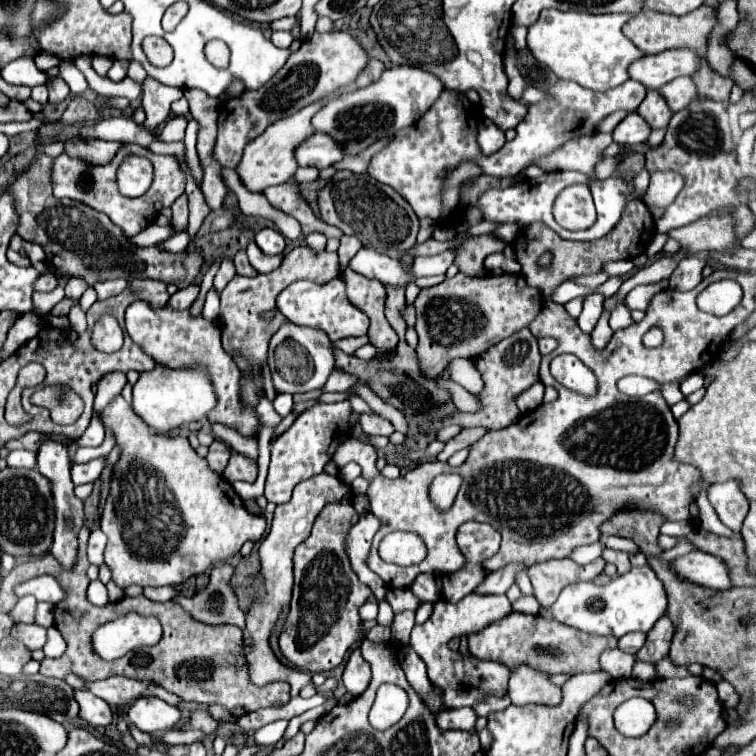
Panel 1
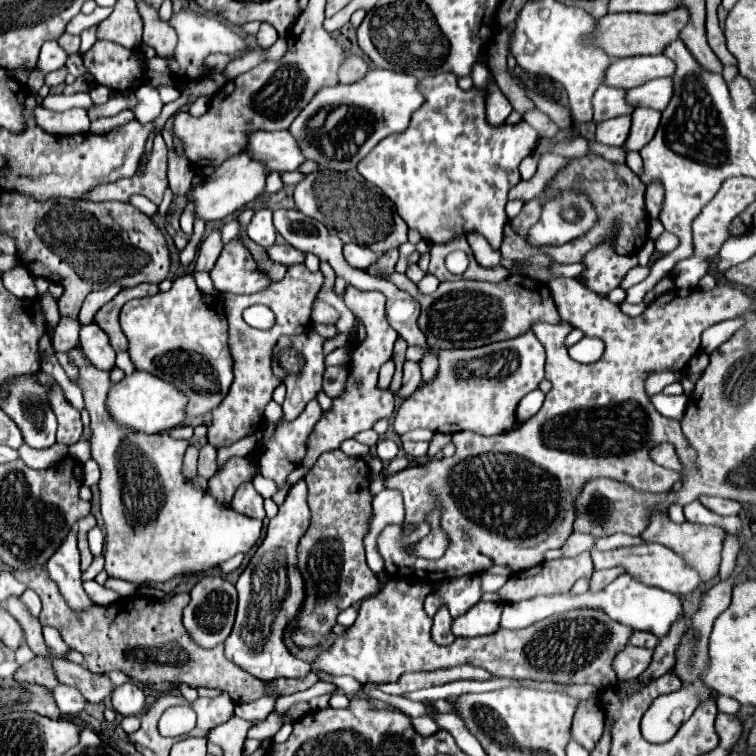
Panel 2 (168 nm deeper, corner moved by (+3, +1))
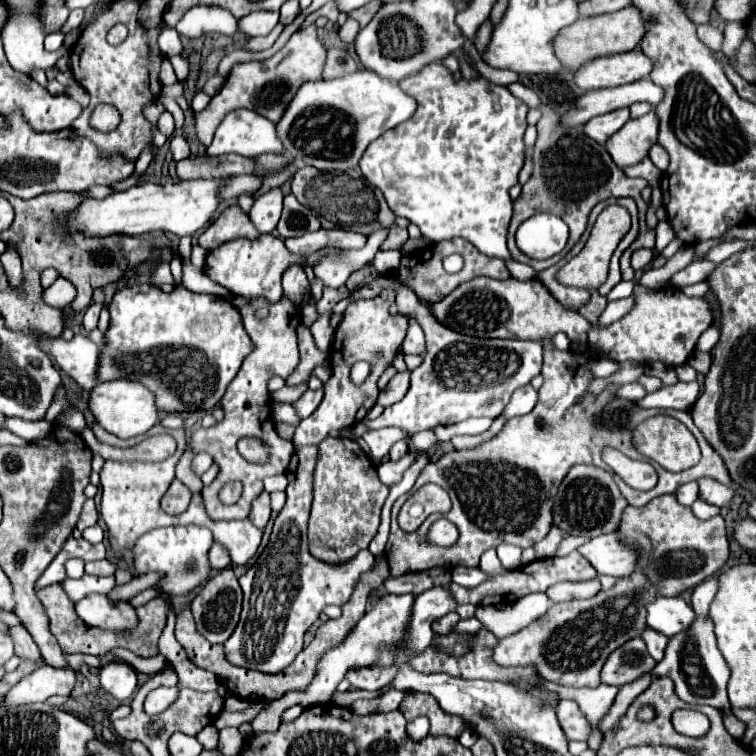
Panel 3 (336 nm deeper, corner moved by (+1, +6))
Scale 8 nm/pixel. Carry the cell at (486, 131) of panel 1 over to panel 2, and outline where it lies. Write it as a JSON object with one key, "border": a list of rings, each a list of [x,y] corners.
{"border":[[[490,75],[488,89],[490,89],[488,99],[486,99],[486,103],[488,103],[488,121],[490,121],[492,125],[500,125],[500,123],[506,121],[506,117],[512,113],[512,105],[510,105],[508,99],[504,97],[504,93],[498,89],[498,85],[496,85],[496,81],[494,81],[492,75]]]}

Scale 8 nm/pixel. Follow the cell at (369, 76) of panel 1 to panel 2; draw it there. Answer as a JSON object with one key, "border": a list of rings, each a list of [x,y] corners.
{"border":[[[346,55],[344,63],[338,69],[338,81],[340,83],[352,83],[356,79],[362,79],[368,73],[368,63],[362,57]]]}

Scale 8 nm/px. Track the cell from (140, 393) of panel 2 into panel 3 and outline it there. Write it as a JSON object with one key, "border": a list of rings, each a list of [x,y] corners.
{"border":[[[112,380],[112,382],[100,382],[88,400],[90,412],[94,418],[110,432],[116,434],[118,438],[134,438],[146,434],[154,424],[158,424],[158,406],[154,394],[146,390],[140,382],[130,382],[130,380]]]}

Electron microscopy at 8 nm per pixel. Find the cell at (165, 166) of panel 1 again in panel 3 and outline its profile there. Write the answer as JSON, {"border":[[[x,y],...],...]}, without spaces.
{"border":[[[164,112],[164,114],[160,116],[158,128],[160,128],[160,132],[162,132],[166,138],[172,136],[172,132],[174,132],[174,120],[172,120],[172,114],[170,114],[170,112]]]}

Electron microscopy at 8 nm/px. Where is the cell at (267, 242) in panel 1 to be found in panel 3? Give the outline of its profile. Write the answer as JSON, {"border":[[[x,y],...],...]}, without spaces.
{"border":[[[274,188],[274,190],[262,194],[254,202],[248,216],[260,234],[270,234],[270,232],[274,232],[274,228],[278,224],[280,212],[282,212],[282,192],[280,192],[280,188]]]}

